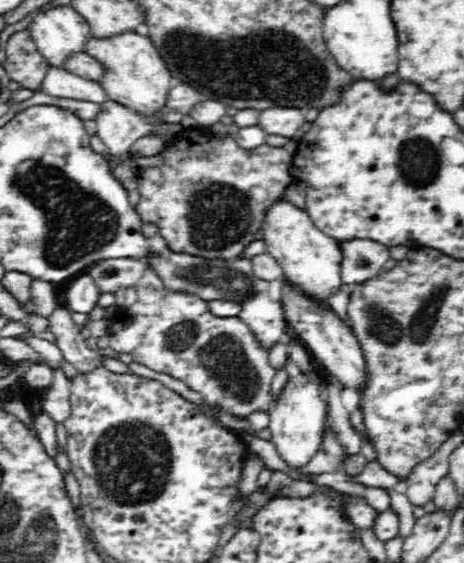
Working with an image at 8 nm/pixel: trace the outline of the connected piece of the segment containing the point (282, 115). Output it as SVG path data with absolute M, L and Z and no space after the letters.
M273 107L261 111L258 125L265 131L267 135L280 137L293 137L299 135L303 123L306 118L301 109L293 109L293 107Z

